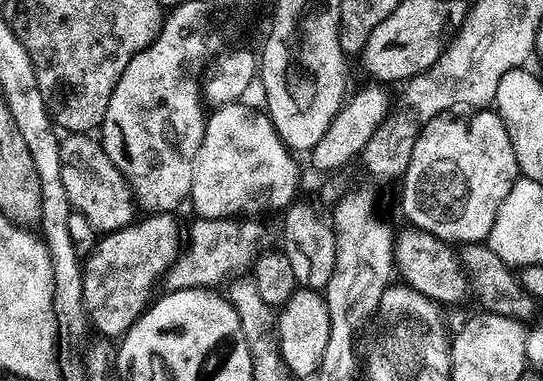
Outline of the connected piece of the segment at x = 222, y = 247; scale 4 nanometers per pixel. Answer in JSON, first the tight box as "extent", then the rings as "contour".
{"extent":[163,217,265,292],"contour":[[[198,217],[194,219],[195,222],[190,228],[187,228],[187,239],[182,252],[173,261],[169,271],[163,277],[163,284],[166,284],[164,287],[170,292],[175,292],[180,288],[208,288],[213,290],[221,286],[217,284],[223,283],[232,272],[247,271],[248,273],[260,257],[259,250],[265,238],[264,226],[255,220],[258,219],[234,217],[225,217],[223,219]]]}

